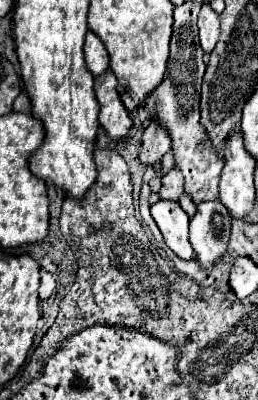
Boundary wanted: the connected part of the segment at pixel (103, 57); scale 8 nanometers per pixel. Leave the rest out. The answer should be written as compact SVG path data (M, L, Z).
M87 31L83 51L85 51L87 67L93 75L101 75L109 69L109 53L107 53L103 41L93 31Z

